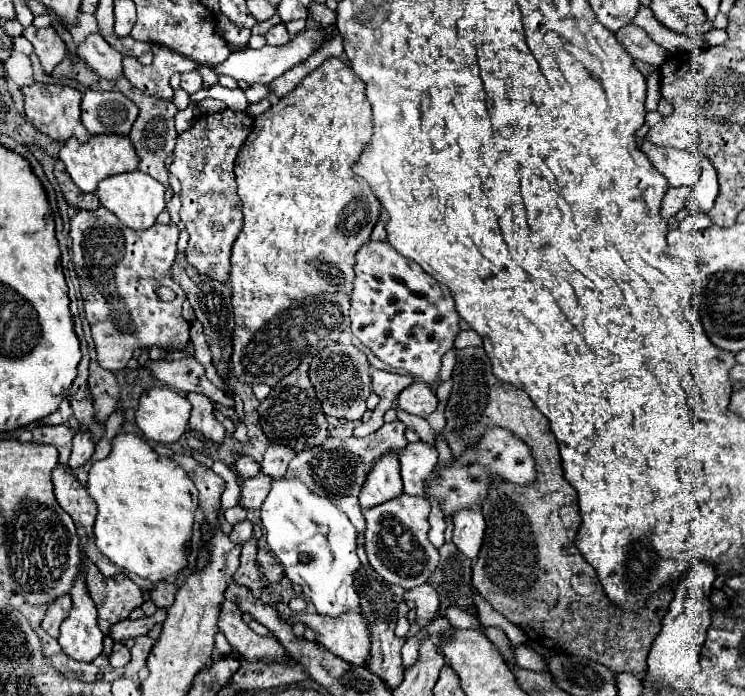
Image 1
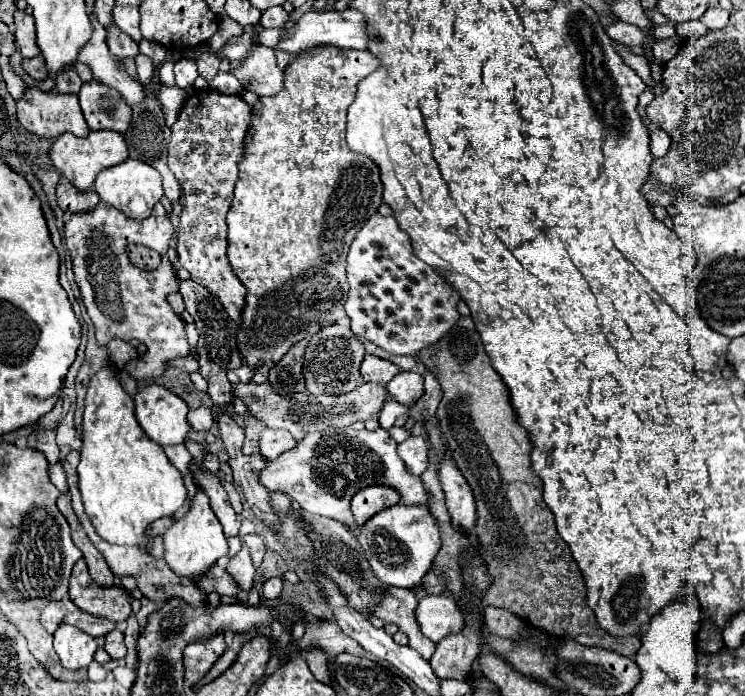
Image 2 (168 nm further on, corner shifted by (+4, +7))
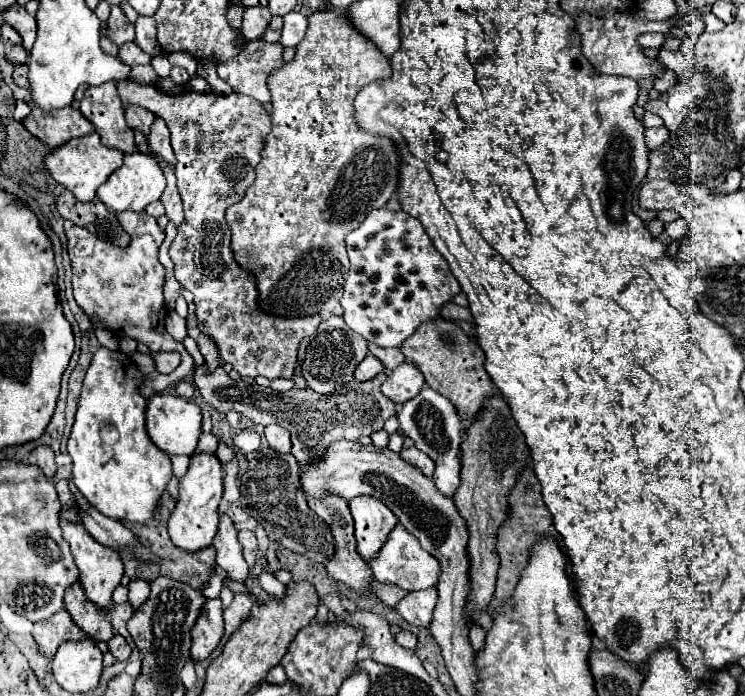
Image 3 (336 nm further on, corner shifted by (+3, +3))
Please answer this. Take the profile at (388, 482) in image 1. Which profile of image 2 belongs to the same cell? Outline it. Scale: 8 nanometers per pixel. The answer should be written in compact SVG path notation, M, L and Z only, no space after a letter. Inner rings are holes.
M370 486L364 488L360 492L356 492L356 496L352 498L352 514L358 526L366 524L376 512L380 512L380 508L392 506L400 502L400 494L390 488L390 486Z

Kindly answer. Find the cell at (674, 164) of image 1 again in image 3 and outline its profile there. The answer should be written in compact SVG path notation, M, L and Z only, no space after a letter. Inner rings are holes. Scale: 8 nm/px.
M665 126L659 128L645 128L645 144L649 150L659 148L669 138L669 130Z

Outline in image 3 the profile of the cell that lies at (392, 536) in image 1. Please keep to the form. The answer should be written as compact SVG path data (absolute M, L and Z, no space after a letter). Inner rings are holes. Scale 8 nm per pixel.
M401 524L393 528L393 536L389 536L389 540L385 542L385 548L381 548L381 552L377 554L377 560L373 560L373 564L369 566L373 570L373 576L379 582L393 584L403 590L427 590L437 586L439 570L441 570L437 560L429 556L429 552L425 552L421 544L417 544L417 540L413 540L413 536L409 536L409 532L401 528Z

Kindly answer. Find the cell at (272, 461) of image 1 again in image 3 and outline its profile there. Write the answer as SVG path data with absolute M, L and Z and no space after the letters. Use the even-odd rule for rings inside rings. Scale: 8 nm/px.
M271 424L265 426L265 438L269 442L271 448L275 448L277 452L289 452L291 450L291 440L289 440L289 432L287 428L279 426L279 424Z

